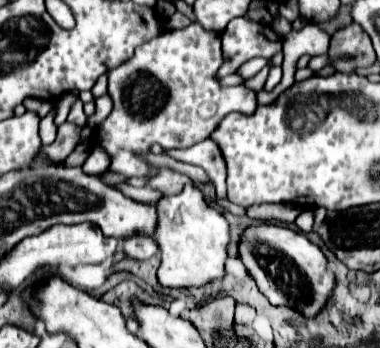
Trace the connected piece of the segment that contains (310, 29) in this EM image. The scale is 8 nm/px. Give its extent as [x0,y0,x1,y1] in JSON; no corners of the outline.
[275,24,330,100]

